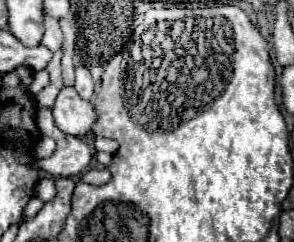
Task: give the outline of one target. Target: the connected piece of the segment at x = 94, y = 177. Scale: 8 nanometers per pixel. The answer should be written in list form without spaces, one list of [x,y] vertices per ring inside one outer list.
[[[87,169],[85,173],[81,173],[81,183],[89,183],[89,185],[103,185],[107,181],[107,177],[111,177],[109,169]]]

